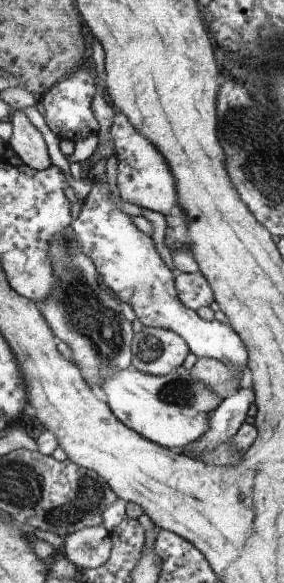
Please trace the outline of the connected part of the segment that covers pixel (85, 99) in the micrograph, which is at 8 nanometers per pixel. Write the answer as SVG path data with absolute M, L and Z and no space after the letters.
M78 68L42 97L39 106L45 113L45 122L58 136L74 142L97 135L101 131L101 124L94 116L93 102L96 93L97 84L94 84L94 76L88 70Z

